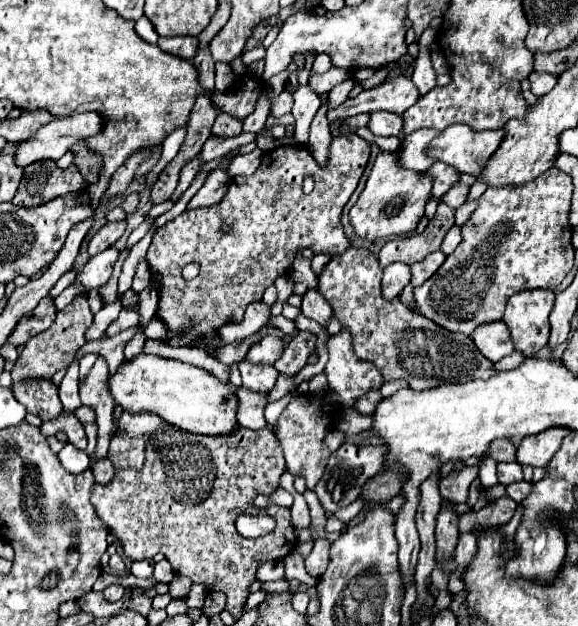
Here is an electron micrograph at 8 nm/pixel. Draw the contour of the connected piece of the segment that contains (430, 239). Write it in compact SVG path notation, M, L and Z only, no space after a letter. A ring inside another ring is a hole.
M441 203L435 217L429 221L423 233L387 241L379 251L379 265L385 269L395 261L411 265L425 259L425 255L439 249L445 233L453 227L453 223L455 223L455 209Z

